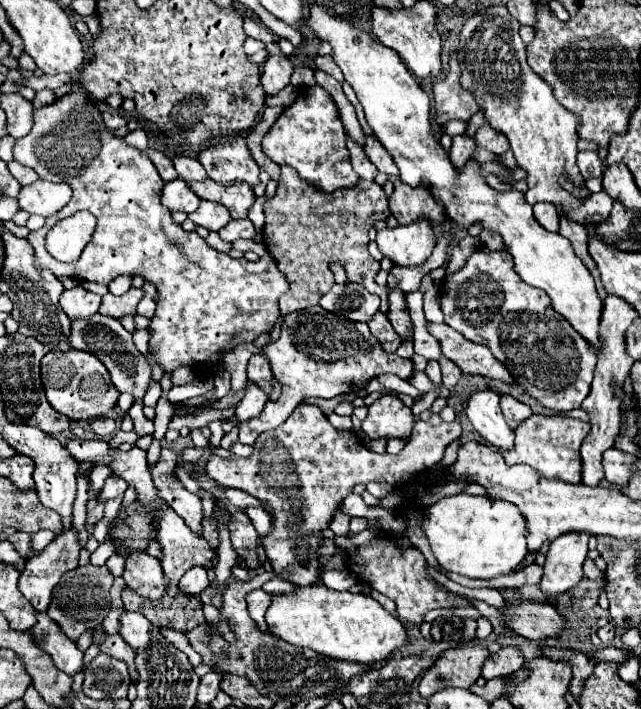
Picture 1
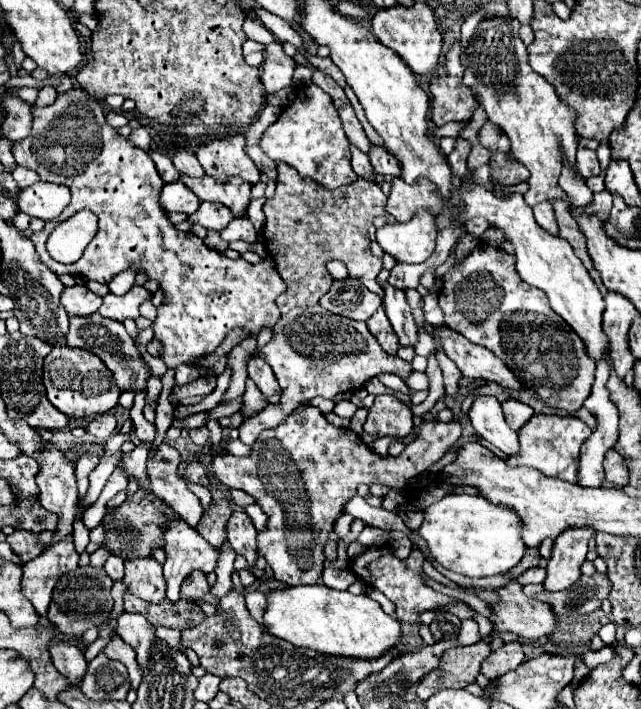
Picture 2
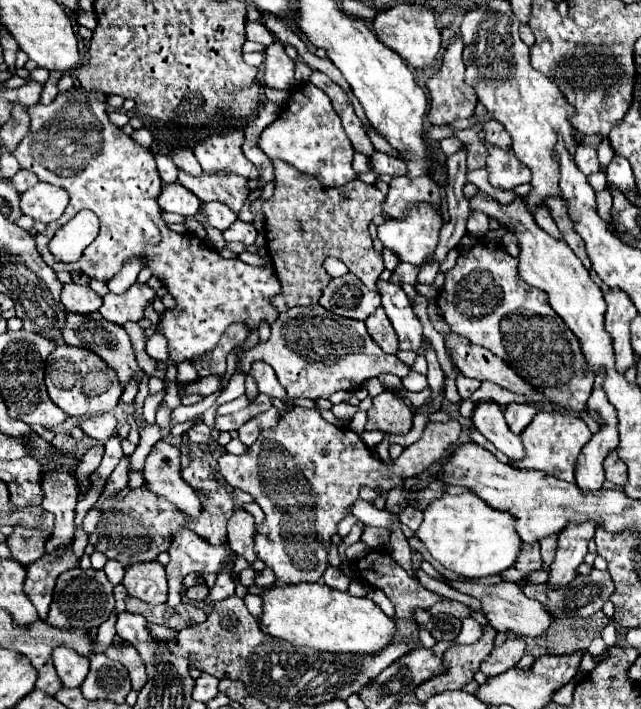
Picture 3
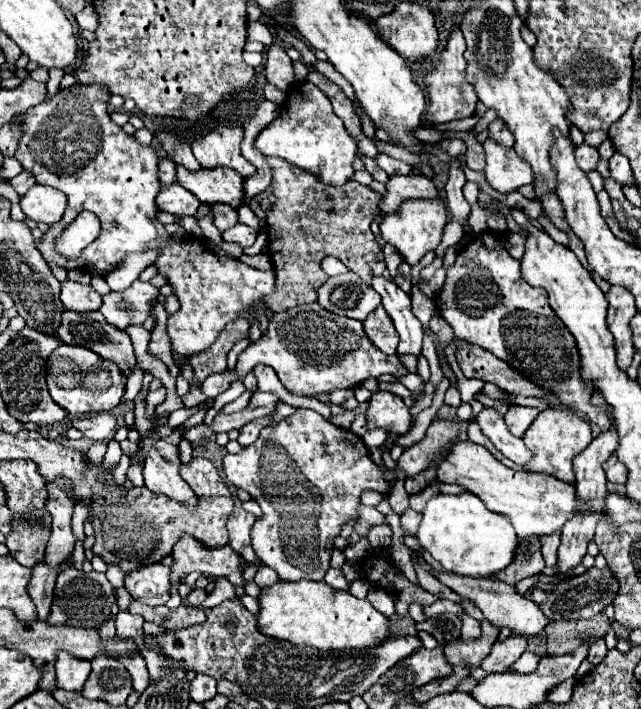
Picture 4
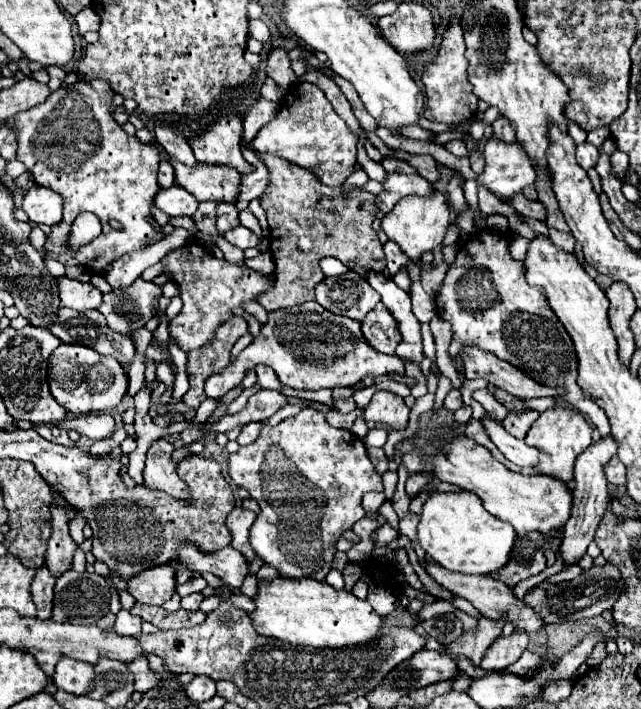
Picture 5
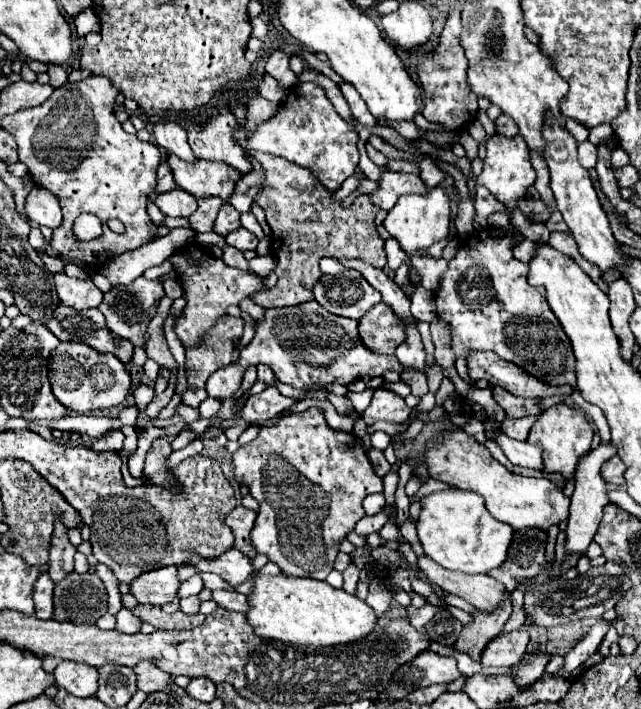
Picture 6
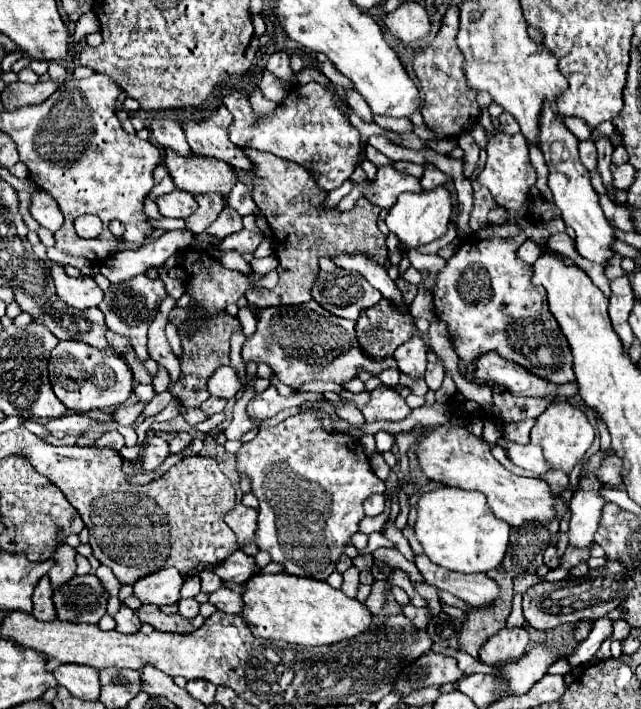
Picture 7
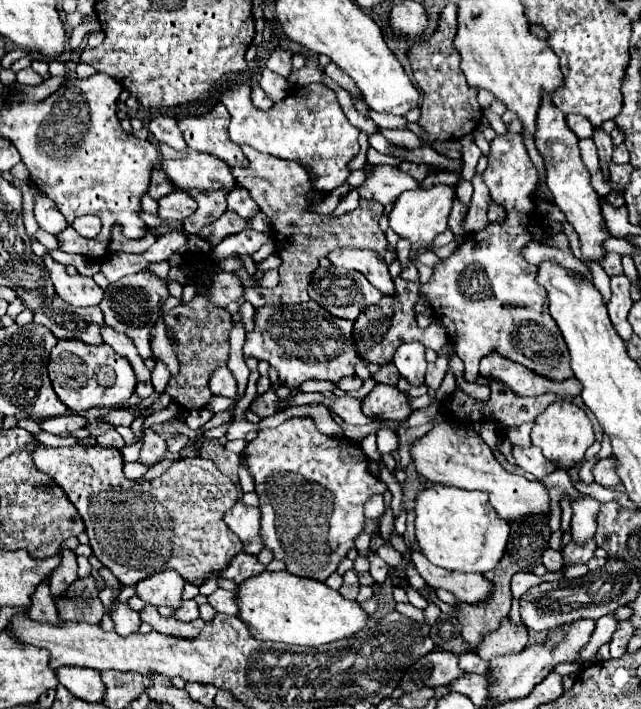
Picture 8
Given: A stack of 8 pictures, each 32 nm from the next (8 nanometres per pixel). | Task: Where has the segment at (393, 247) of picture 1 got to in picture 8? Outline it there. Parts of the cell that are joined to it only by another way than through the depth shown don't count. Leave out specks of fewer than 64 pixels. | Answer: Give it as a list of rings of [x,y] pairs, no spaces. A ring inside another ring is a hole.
[[[438,184],[432,186],[430,190],[418,188],[416,192],[404,192],[398,196],[390,216],[388,216],[388,226],[404,240],[410,244],[416,242],[432,242],[438,234],[448,230],[448,216],[452,210],[452,200],[454,200],[454,190],[450,186]]]

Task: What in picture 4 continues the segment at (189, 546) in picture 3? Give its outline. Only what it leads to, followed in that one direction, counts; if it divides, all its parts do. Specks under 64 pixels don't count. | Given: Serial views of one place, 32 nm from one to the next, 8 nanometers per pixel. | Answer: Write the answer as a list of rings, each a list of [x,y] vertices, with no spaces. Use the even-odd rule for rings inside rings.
[[[182,534],[178,542],[172,548],[172,566],[170,574],[176,578],[172,580],[170,588],[170,600],[166,602],[168,608],[178,608],[180,606],[180,578],[190,574],[190,572],[202,572],[202,574],[212,574],[212,576],[226,576],[234,586],[242,586],[242,570],[240,570],[240,556],[230,548],[210,548],[196,540],[190,534]]]

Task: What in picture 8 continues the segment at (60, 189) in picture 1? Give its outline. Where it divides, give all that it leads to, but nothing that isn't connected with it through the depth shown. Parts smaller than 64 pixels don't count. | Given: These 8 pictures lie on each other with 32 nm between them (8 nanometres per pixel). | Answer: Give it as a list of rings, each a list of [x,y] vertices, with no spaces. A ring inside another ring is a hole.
[[[40,192],[36,198],[34,198],[34,216],[40,224],[40,228],[44,228],[46,232],[50,234],[58,234],[60,230],[64,230],[64,216],[60,214],[60,210],[56,208],[54,200],[50,200],[48,196],[44,196],[44,192]]]

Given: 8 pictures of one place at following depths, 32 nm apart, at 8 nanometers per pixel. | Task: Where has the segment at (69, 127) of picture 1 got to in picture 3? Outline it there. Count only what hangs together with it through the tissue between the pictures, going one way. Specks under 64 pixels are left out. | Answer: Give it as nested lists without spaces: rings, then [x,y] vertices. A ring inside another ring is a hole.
[[[70,88],[66,92],[60,92],[56,100],[48,106],[36,104],[28,108],[30,114],[30,134],[16,146],[12,152],[18,164],[26,170],[32,170],[40,182],[48,182],[54,186],[64,186],[70,194],[70,204],[64,210],[64,214],[46,226],[42,234],[34,234],[36,248],[42,256],[42,260],[54,270],[54,272],[82,272],[88,278],[96,278],[102,282],[108,282],[118,270],[124,268],[126,258],[144,258],[146,268],[152,270],[156,278],[162,280],[162,286],[168,290],[168,294],[174,298],[174,308],[164,308],[160,314],[160,320],[156,324],[156,332],[162,334],[168,340],[168,364],[178,366],[180,362],[192,362],[196,356],[202,356],[210,352],[232,324],[246,324],[248,330],[258,330],[262,322],[276,322],[278,312],[272,304],[272,298],[282,292],[282,284],[272,268],[272,264],[266,266],[250,266],[236,260],[222,258],[216,250],[208,248],[200,238],[184,232],[174,232],[168,228],[168,224],[162,220],[162,212],[158,206],[158,194],[162,190],[162,180],[156,170],[156,162],[150,148],[138,146],[130,136],[122,134],[120,128],[112,126],[108,122],[106,114],[106,96],[100,96],[100,92],[88,92],[84,88]],[[90,208],[100,218],[100,232],[94,238],[94,242],[84,250],[82,258],[72,264],[64,264],[54,260],[54,256],[48,252],[48,240],[52,234],[66,224],[74,214],[80,210]]]

